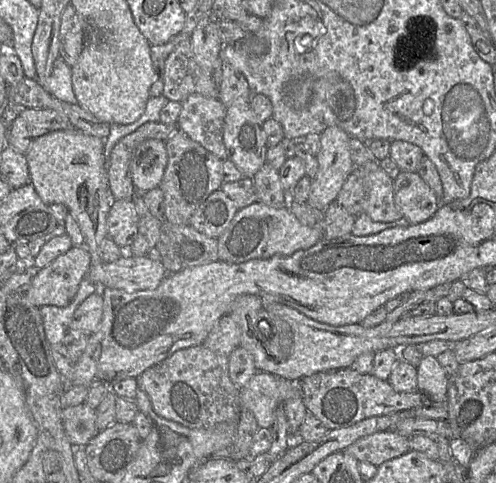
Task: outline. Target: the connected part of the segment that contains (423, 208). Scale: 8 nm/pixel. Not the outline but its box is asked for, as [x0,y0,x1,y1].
[393,172,442,224]

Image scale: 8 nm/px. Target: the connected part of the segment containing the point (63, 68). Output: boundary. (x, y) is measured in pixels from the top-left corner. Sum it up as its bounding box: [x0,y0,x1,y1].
[36,57,78,104]

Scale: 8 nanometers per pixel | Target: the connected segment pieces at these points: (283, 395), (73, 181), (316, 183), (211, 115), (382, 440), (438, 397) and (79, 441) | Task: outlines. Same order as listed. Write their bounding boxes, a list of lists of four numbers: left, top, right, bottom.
[[240,370,302,428],[25,128,113,264],[306,126,355,210],[178,93,227,161],[345,431,411,467],[417,356,449,403],[62,403,100,448]]

